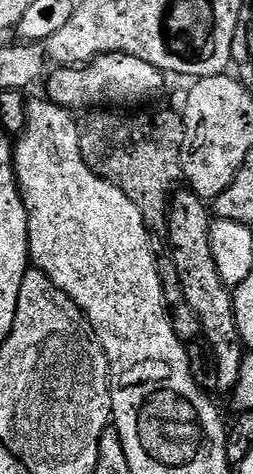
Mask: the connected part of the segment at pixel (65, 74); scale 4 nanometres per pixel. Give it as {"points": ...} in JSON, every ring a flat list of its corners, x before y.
{"points":[[107,53,88,61,85,67,56,68,46,82,46,96,72,111,91,111,96,107,139,107,142,101,151,101,162,91,163,80,163,70,153,67,153,63,145,63,145,59,124,53]]}

